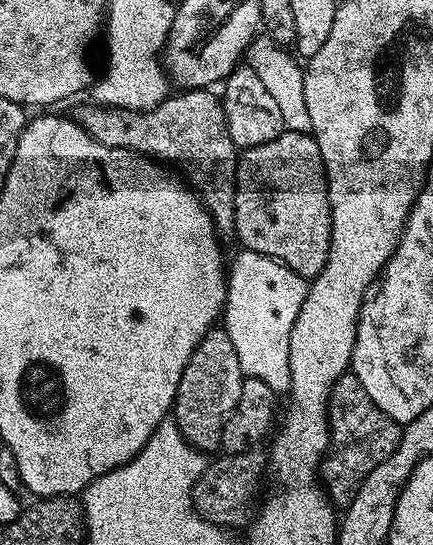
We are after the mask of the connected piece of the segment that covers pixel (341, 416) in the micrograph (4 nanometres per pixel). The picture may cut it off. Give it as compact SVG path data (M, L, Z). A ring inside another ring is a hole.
M352 372L341 374L334 382L328 399L328 417L330 419L330 449L322 459L320 482L331 503L335 507L344 508L356 496L364 476L368 476L368 472L372 472L376 464L381 464L382 461L388 460L388 456L392 456L396 444L402 438L403 427L393 422L384 412L380 412L376 404L372 404L372 396L364 392L364 384L360 384L360 380L356 380Z

